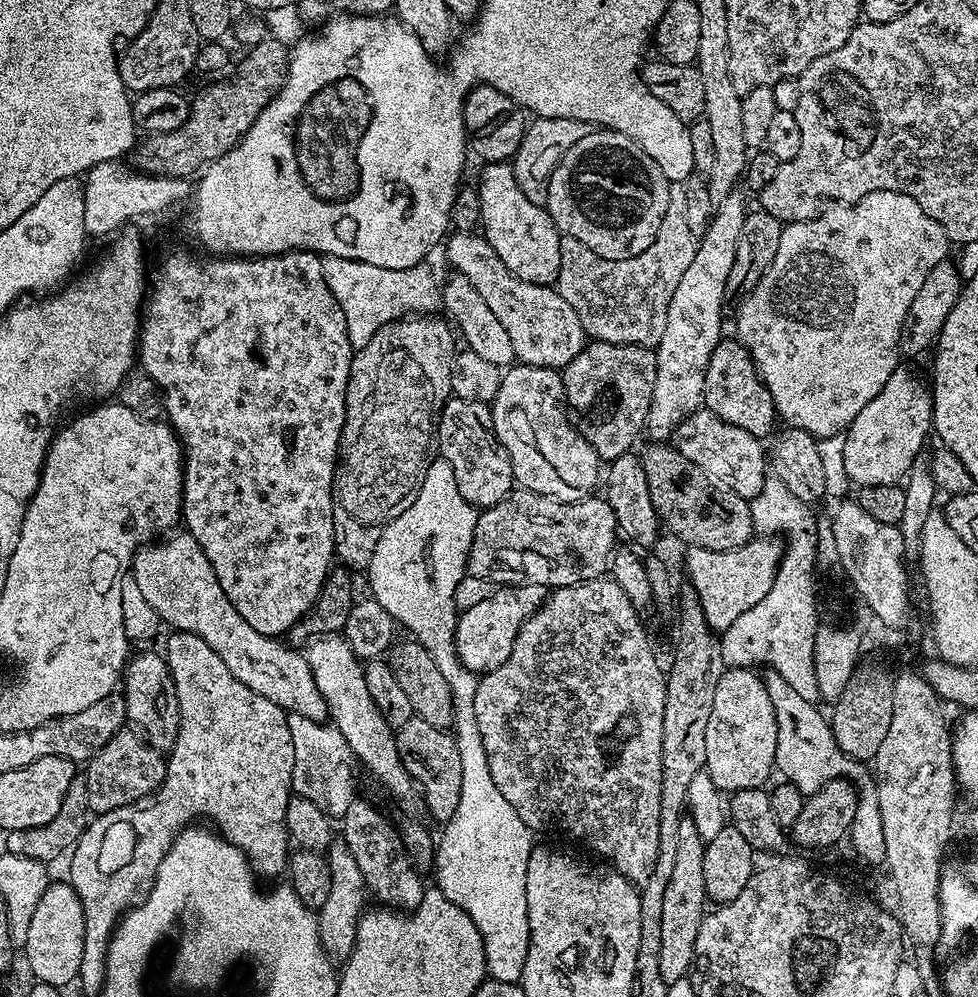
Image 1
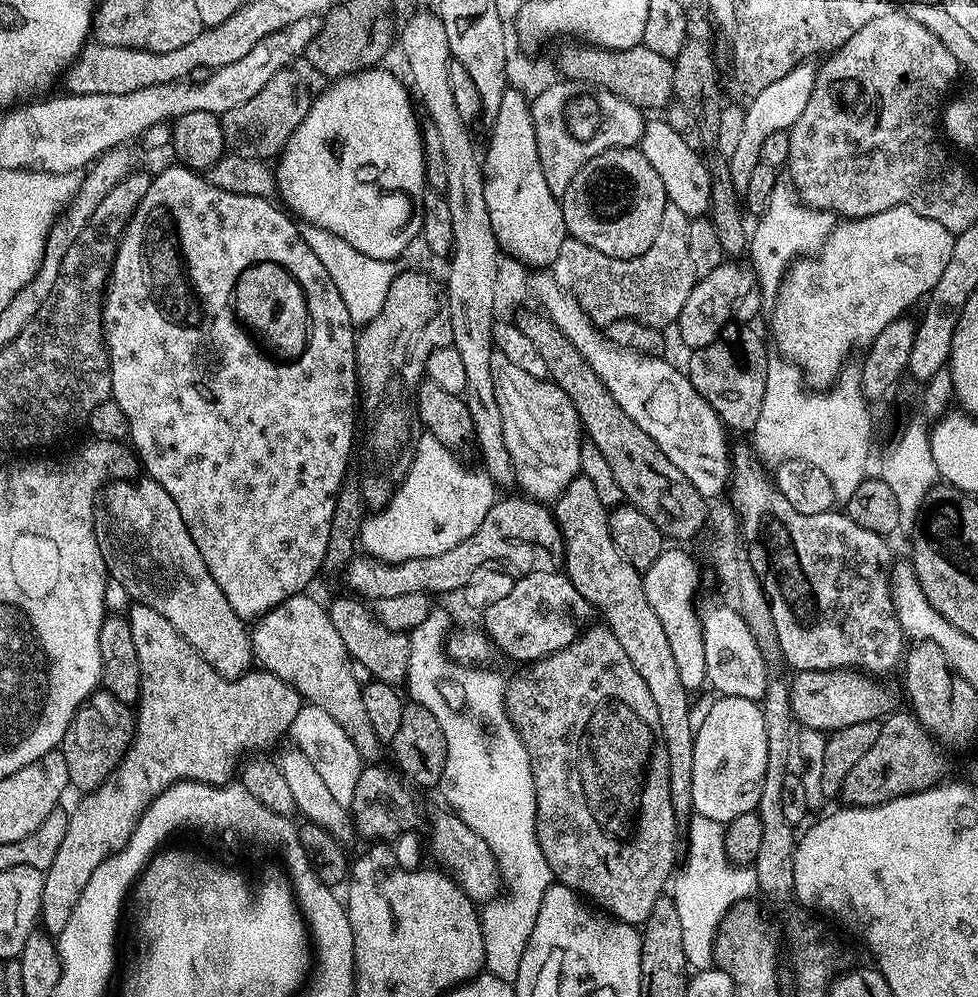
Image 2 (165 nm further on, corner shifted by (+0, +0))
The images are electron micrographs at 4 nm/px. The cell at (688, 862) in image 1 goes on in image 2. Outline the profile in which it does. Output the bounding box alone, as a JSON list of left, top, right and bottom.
[554,474,694,822]

